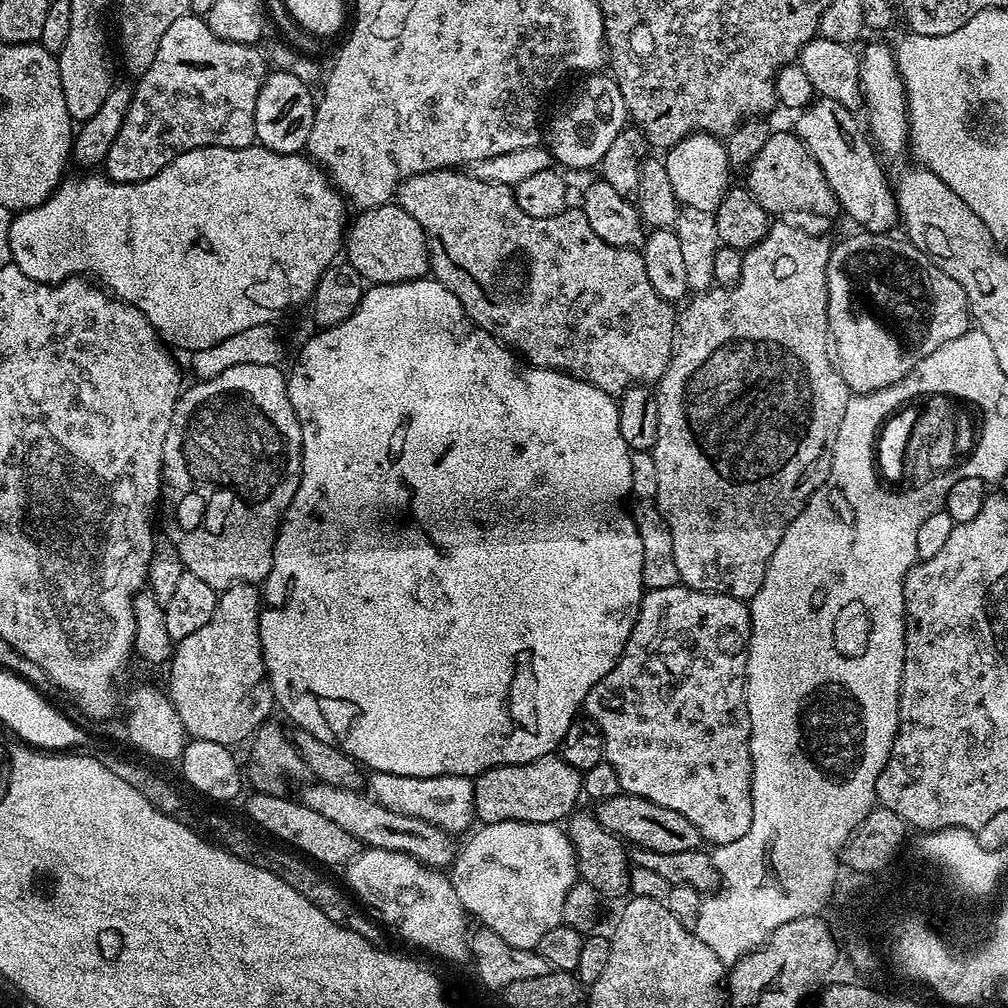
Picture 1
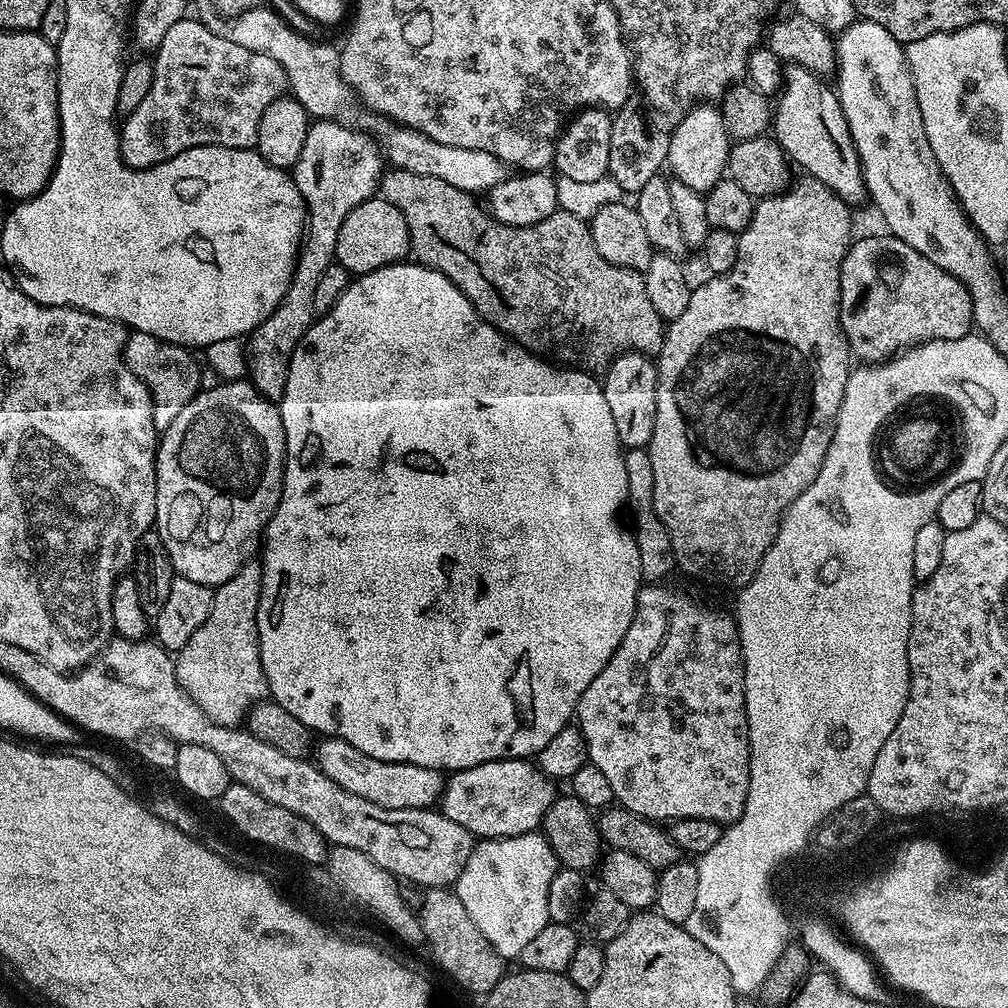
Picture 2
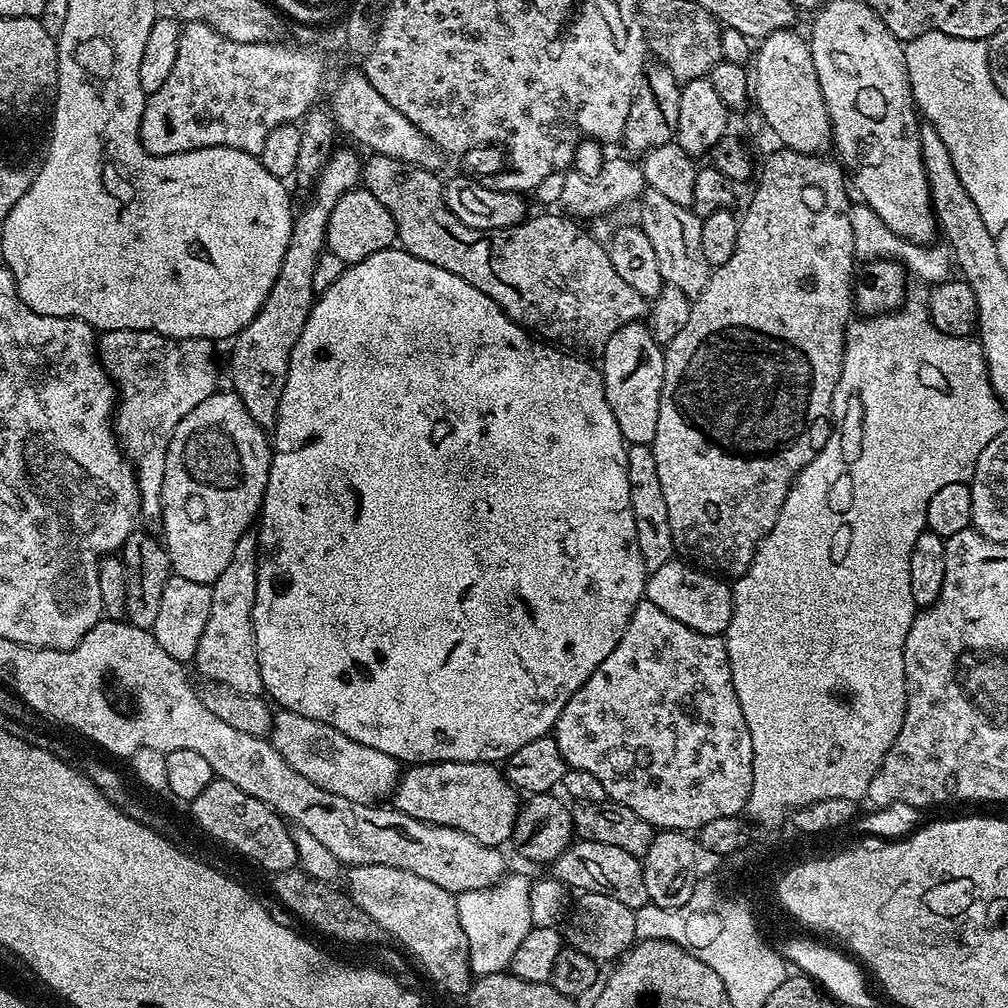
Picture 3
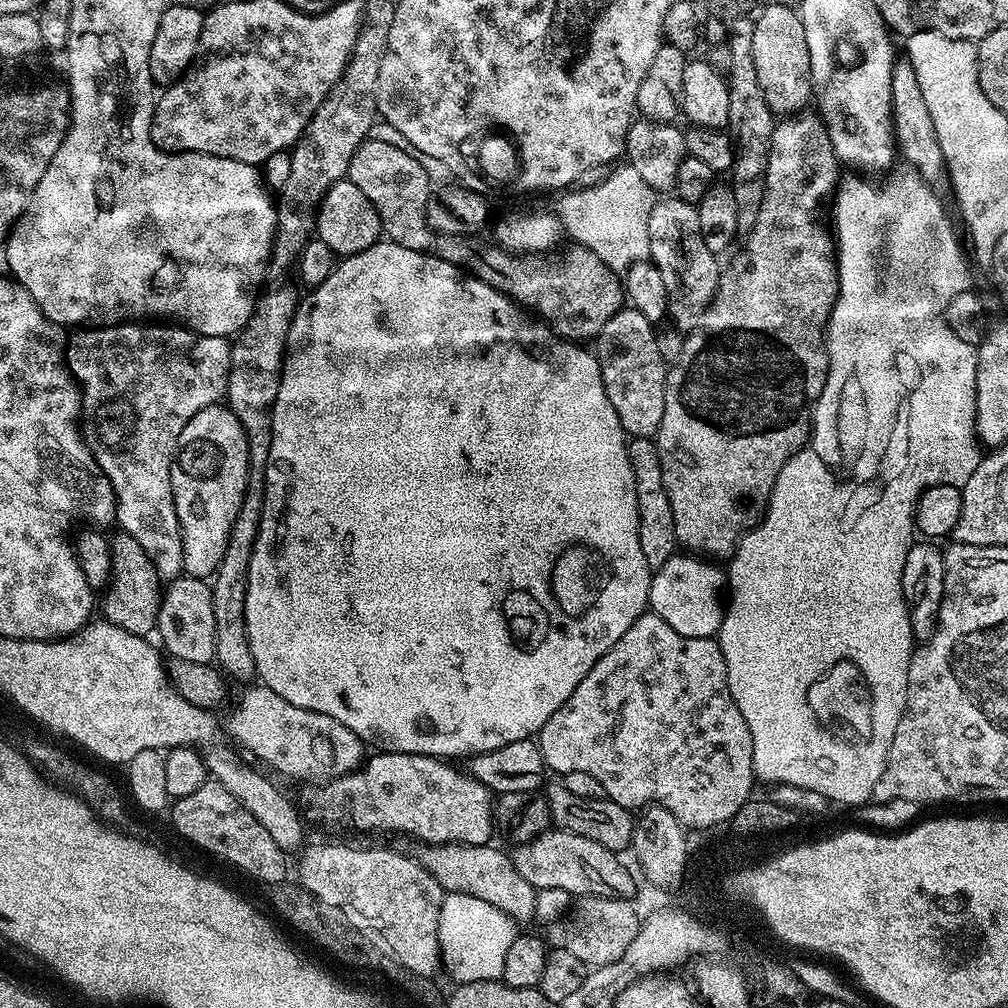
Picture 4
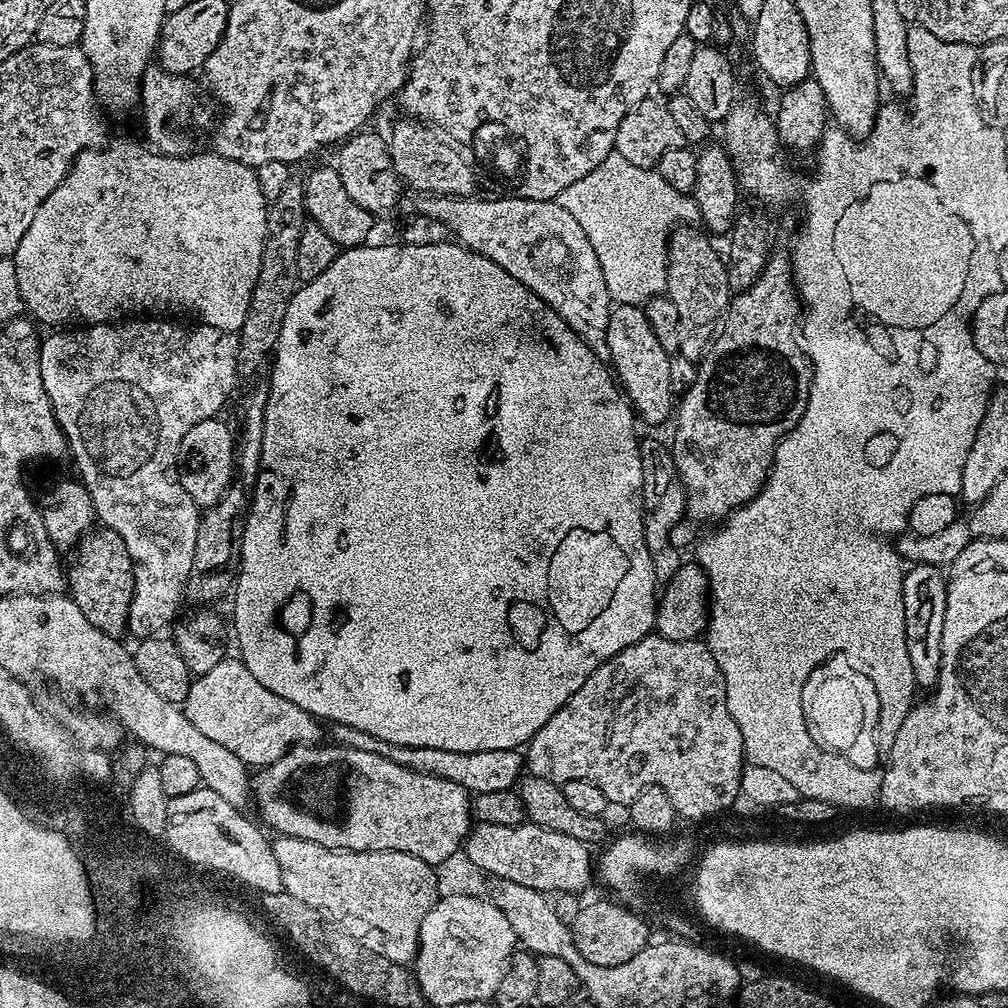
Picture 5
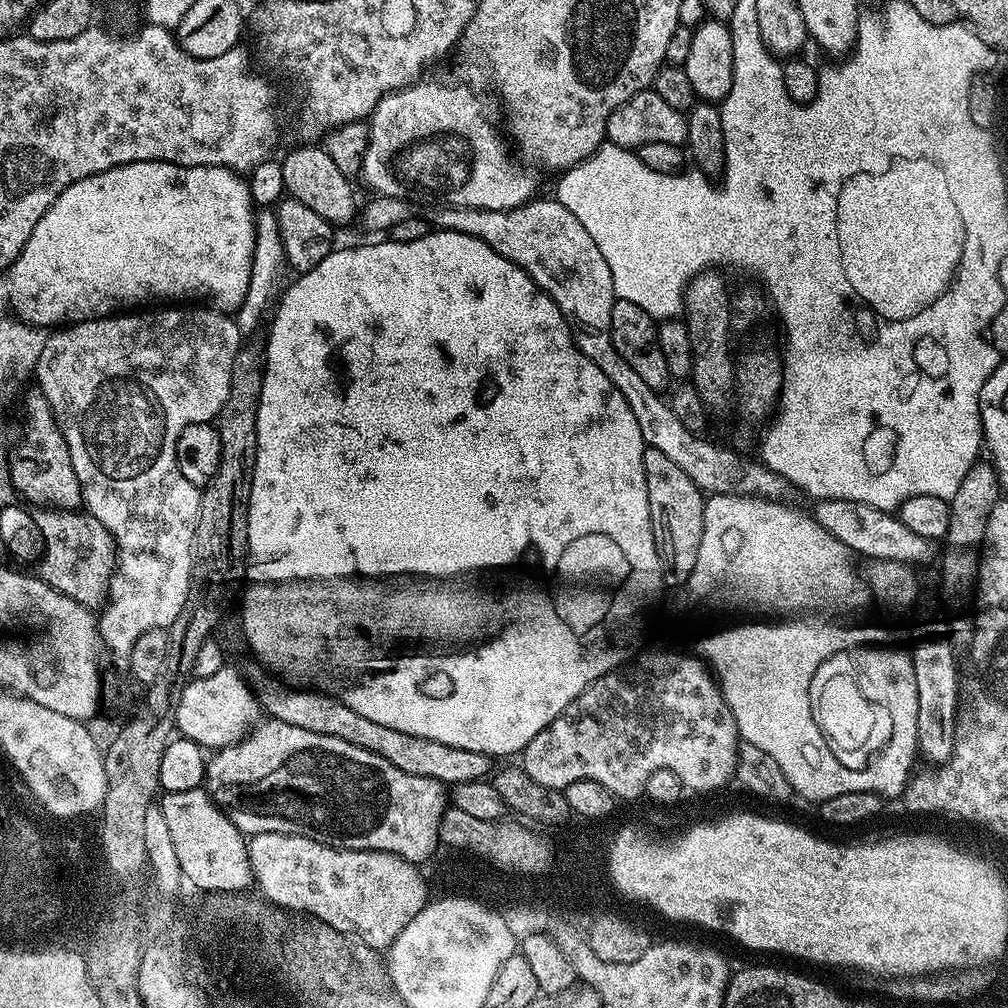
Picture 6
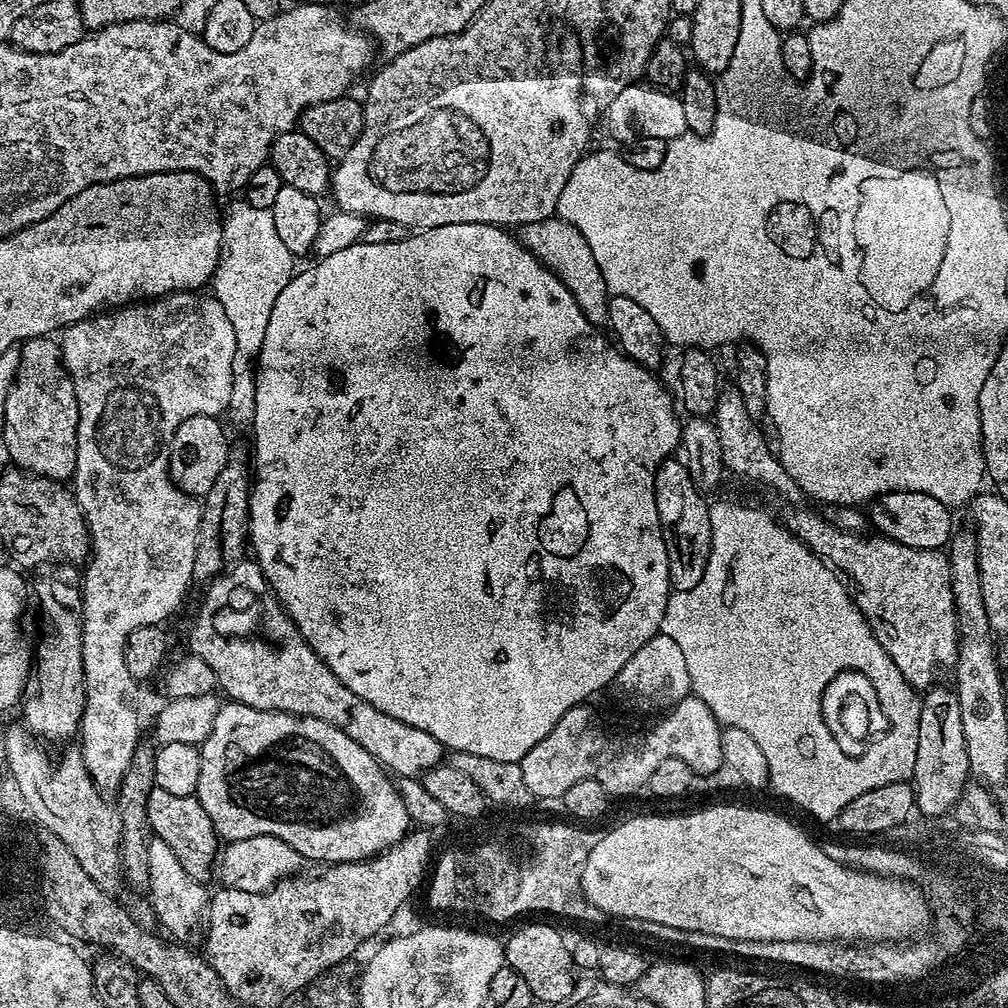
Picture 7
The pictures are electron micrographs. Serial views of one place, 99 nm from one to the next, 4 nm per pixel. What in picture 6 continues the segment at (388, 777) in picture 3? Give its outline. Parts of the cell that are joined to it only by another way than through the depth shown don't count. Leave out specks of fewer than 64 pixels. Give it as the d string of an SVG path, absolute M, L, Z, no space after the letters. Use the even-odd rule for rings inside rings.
M225 666L214 674L196 676L188 682L185 688L183 685L179 689L174 704L174 728L183 739L193 740L205 750L219 750L243 740L261 719L262 709L256 693L249 681L240 677L238 669Z

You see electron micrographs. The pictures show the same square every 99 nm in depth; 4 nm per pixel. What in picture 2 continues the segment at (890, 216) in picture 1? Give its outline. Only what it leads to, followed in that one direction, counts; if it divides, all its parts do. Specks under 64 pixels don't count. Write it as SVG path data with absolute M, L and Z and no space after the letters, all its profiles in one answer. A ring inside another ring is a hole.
M794 63L783 69L782 84L778 92L780 101L777 104L775 101L774 119L770 125L774 139L795 167L797 164L805 168L811 179L822 182L822 186L841 196L849 206L856 206L866 196L864 175L835 91L829 85L827 88L821 77Z

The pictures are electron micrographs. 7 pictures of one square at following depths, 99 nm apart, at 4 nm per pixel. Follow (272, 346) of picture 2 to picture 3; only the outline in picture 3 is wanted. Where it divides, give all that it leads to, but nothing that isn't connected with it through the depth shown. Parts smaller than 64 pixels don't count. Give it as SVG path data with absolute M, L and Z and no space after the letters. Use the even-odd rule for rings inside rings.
M337 147L325 162L320 175L311 185L312 197L304 204L304 209L295 213L292 221L290 242L286 254L282 254L282 270L270 286L266 302L258 314L231 341L232 344L232 384L231 391L246 406L250 418L265 430L275 429L278 410L282 402L282 390L286 386L286 374L294 342L302 334L308 315L318 295L314 290L314 270L318 258L326 250L328 243L328 223L330 212L338 206L338 200L362 180L362 160L348 148Z

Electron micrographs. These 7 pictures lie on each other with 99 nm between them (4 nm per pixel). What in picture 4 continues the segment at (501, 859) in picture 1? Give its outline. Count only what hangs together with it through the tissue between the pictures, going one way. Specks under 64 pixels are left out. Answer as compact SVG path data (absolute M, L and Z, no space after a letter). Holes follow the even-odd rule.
M454 892L445 895L440 903L440 913L436 915L436 942L442 968L448 971L449 978L456 984L501 979L510 942L514 942L516 935L517 921L498 910L498 906L482 902L482 898Z

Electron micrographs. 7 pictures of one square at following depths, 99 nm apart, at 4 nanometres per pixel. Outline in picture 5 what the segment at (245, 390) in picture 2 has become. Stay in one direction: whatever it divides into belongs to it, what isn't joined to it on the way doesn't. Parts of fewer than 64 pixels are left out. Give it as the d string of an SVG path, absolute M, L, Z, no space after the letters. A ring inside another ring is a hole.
M213 418L190 426L188 433L180 440L180 451L176 453L176 475L180 478L180 485L184 487L186 494L190 494L190 498L200 510L207 510L216 505L234 480L234 432L222 421L223 419Z

